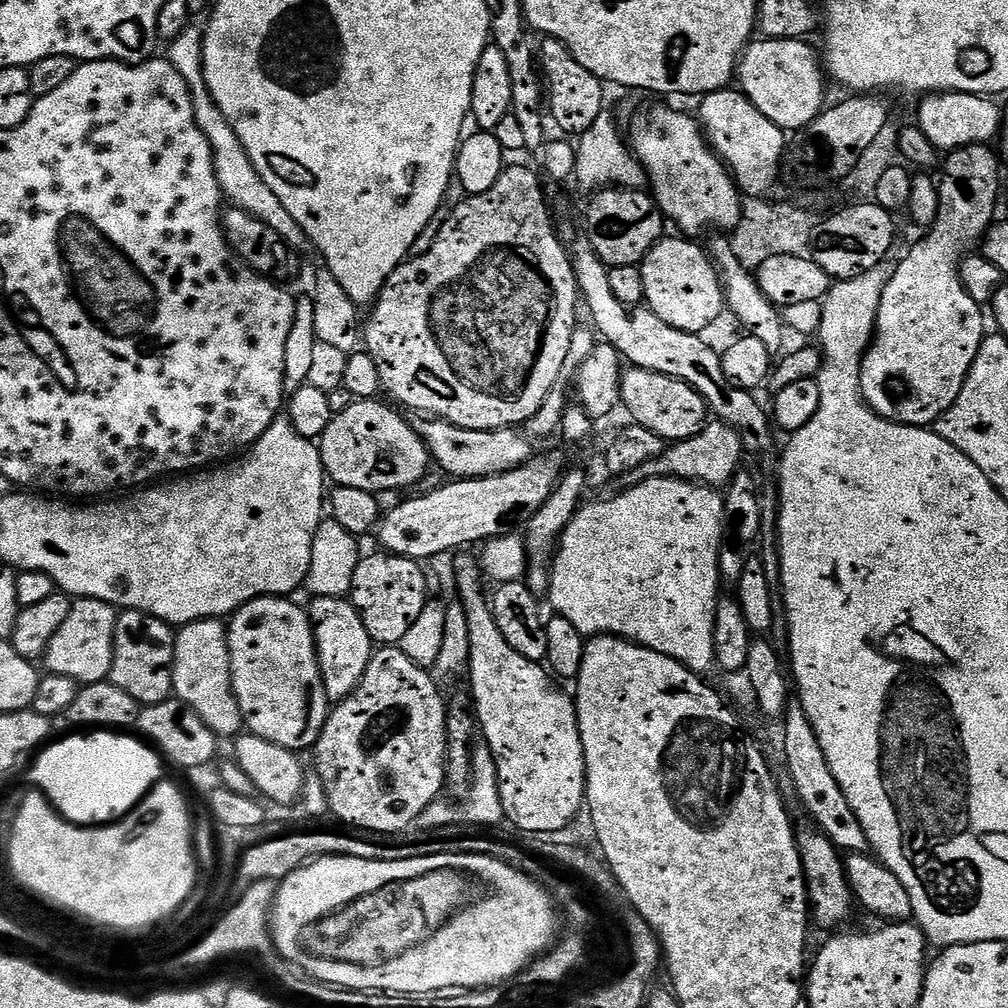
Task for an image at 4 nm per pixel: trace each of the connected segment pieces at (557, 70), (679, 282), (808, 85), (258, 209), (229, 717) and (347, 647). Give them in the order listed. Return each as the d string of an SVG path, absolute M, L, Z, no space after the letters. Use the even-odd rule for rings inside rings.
M541 39L538 44L538 59L546 85L546 108L550 113L551 123L553 120L562 131L569 132L564 133L569 137L579 138L606 111L604 81L590 74L590 70L586 70L586 66L582 66L582 62L578 62L574 54L570 54L568 47L557 40Z
M662 238L658 241L639 265L644 287L644 304L654 314L658 314L658 318L662 318L662 322L666 322L666 326L674 326L674 330L699 334L706 330L715 319L718 319L721 312L725 311L724 286L720 283L720 274L716 271L712 257L701 245L699 248L698 245L691 244L688 241L691 239L688 238L680 238L684 240L668 239Z
M756 38L745 48L744 55L741 56L738 65L739 91L748 96L750 102L754 102L754 106L758 106L758 110L762 110L762 114L766 114L766 118L770 118L770 122L774 122L788 134L795 134L801 128L810 126L810 122L814 122L814 118L818 118L826 107L826 101L824 101L826 72L822 67L822 60L818 52L815 52L808 43L807 39L770 40Z
M189 26L182 30L182 34L178 34L178 38L171 40L167 48L166 59L172 63L174 70L178 70L178 74L182 74L182 78L186 78L198 130L206 134L212 147L216 185L219 186L223 199L233 208L241 208L246 210L246 214L254 214L254 218L262 218L266 226L271 226L277 234L282 234L282 238L290 247L297 250L303 250L304 247L307 249L310 244L308 235L302 230L302 226L298 226L298 222L294 222L290 210L282 206L282 198L278 198L278 194L274 194L274 190L270 190L270 186L262 182L258 170L254 170L254 162L250 162L250 154L246 154L246 146L242 146L238 134L234 134L234 126L226 122L226 114L218 110L210 94L210 86L206 86L203 31L199 27L196 29L196 26Z
M223 619L196 620L185 624L175 633L174 662L172 663L172 690L178 699L206 726L217 738L235 737L244 728L244 719L232 693L232 667L228 653L228 630Z
M317 596L311 602L313 604L307 605L306 611L308 619L312 621L312 636L316 639L316 657L320 663L320 677L329 701L339 702L345 700L362 682L374 645L370 634L366 634L366 626L362 626L362 618L351 599L342 596Z

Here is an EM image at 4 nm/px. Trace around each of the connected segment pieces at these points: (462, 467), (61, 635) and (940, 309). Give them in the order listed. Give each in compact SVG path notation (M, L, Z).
M428 413L413 415L410 423L425 443L431 459L435 463L437 461L439 466L452 478L475 478L493 476L495 472L509 472L511 468L525 464L534 455L531 444L533 441L523 431L516 428L498 428L494 432L466 430Z
M77 599L58 634L50 638L50 646L44 652L43 667L54 674L66 674L66 678L74 678L81 686L108 680L112 670L117 615L117 609L101 600Z
M972 144L969 146L969 148L959 148L957 152L951 153L943 161L942 164L942 173L944 172L944 177L939 177L938 180L938 187L940 190L940 209L938 210L938 218L935 220L935 222L932 224L931 228L928 231L925 231L923 233L924 236L921 238L920 241L917 242L916 245L913 246L912 249L908 252L908 257L905 258L904 261L901 262L900 265L897 266L897 268L893 267L891 269L888 281L886 282L886 286L884 287L884 293L882 294L882 302L878 306L878 318L876 319L876 335L872 337L872 343L868 346L868 351L864 353L864 358L860 362L860 389L862 390L862 394L864 395L864 400L868 403L869 408L873 408L876 413L878 413L882 418L886 418L887 420L892 420L895 422L895 424L911 424L913 426L932 426L935 425L937 421L943 417L944 412L950 410L952 406L955 404L955 400L958 398L960 392L963 390L963 384L967 380L968 371L970 371L971 367L974 366L974 360L975 355L978 354L979 347L982 346L983 340L986 335L986 329L984 329L984 316L986 320L986 312L985 309L982 307L981 304L978 302L974 302L974 298L970 298L970 294L966 290L966 286L963 284L962 281L960 281L960 265L962 261L964 260L966 253L969 251L967 249L971 246L972 243L983 241L984 235L988 233L989 228L992 227L994 221L997 219L996 216L996 203L1000 200L1000 160L1001 157L997 155L995 151L992 153L993 149L991 147L985 146L983 144Z

